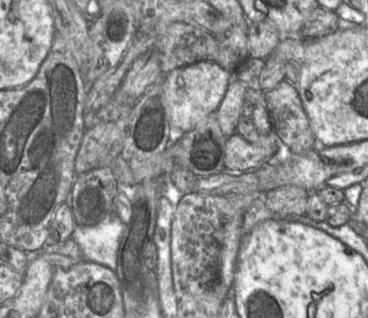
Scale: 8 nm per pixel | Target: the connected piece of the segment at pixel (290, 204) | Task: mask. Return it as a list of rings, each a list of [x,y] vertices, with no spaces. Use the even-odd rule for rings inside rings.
[[[284,185],[265,193],[265,203],[278,217],[300,217],[306,215],[310,192],[296,186]]]

